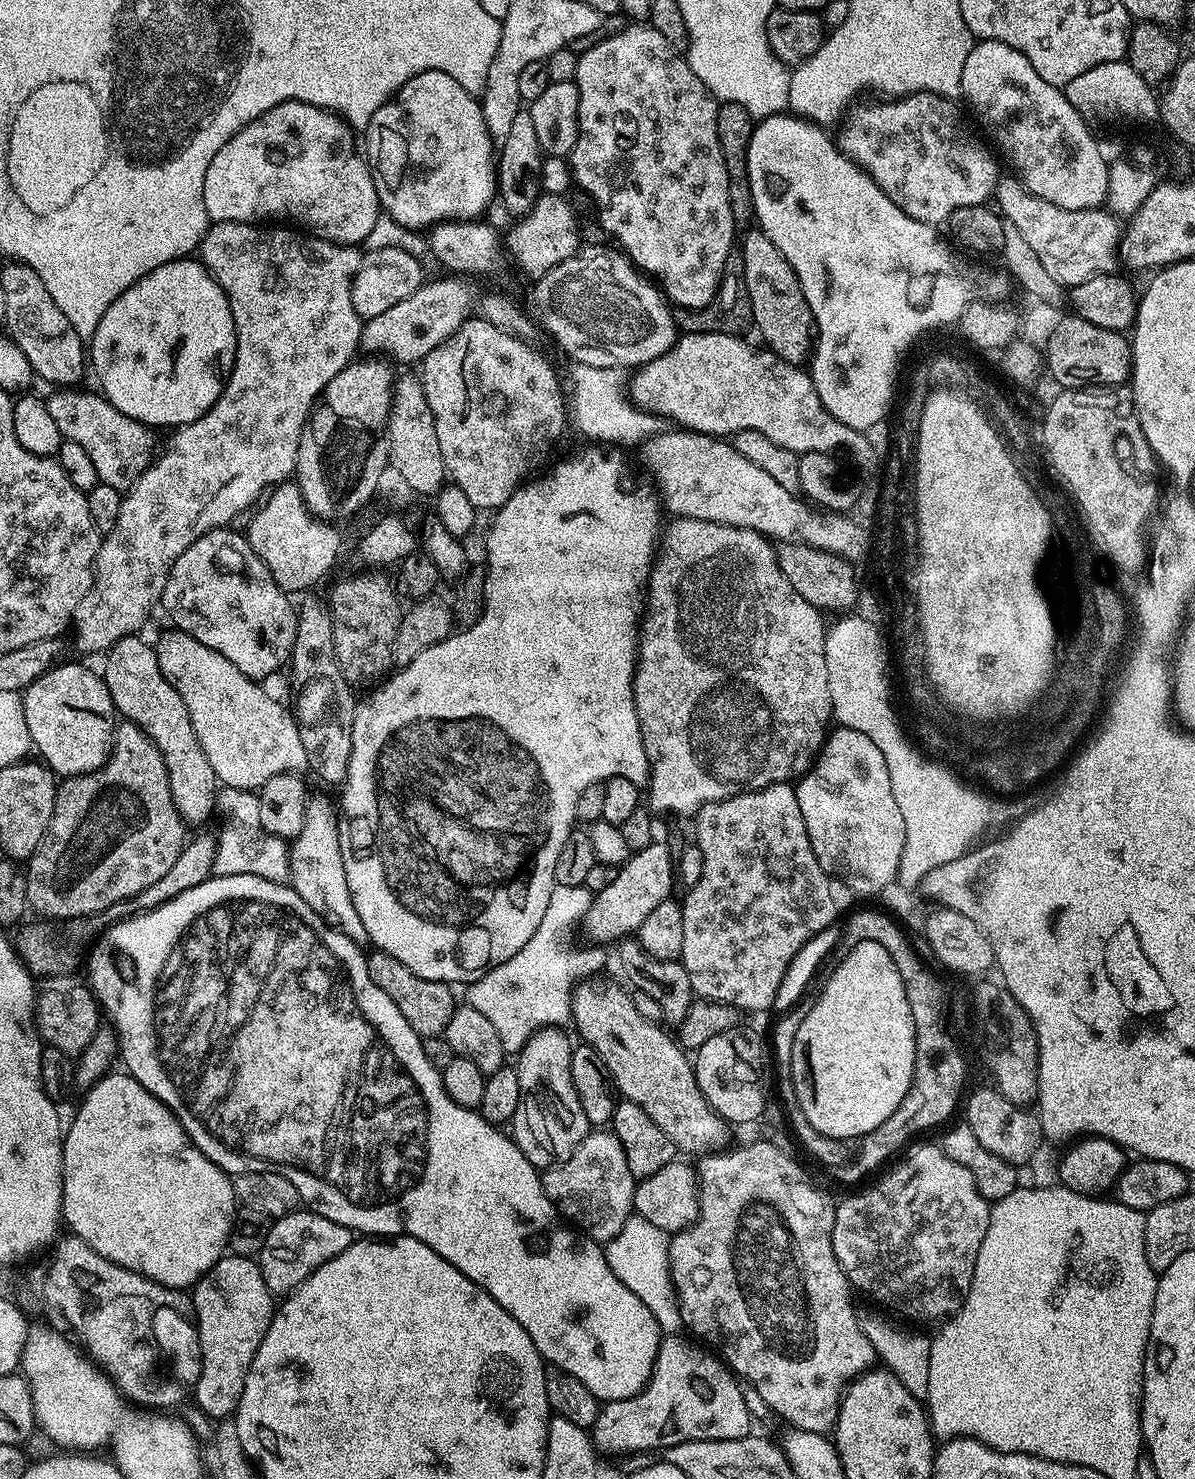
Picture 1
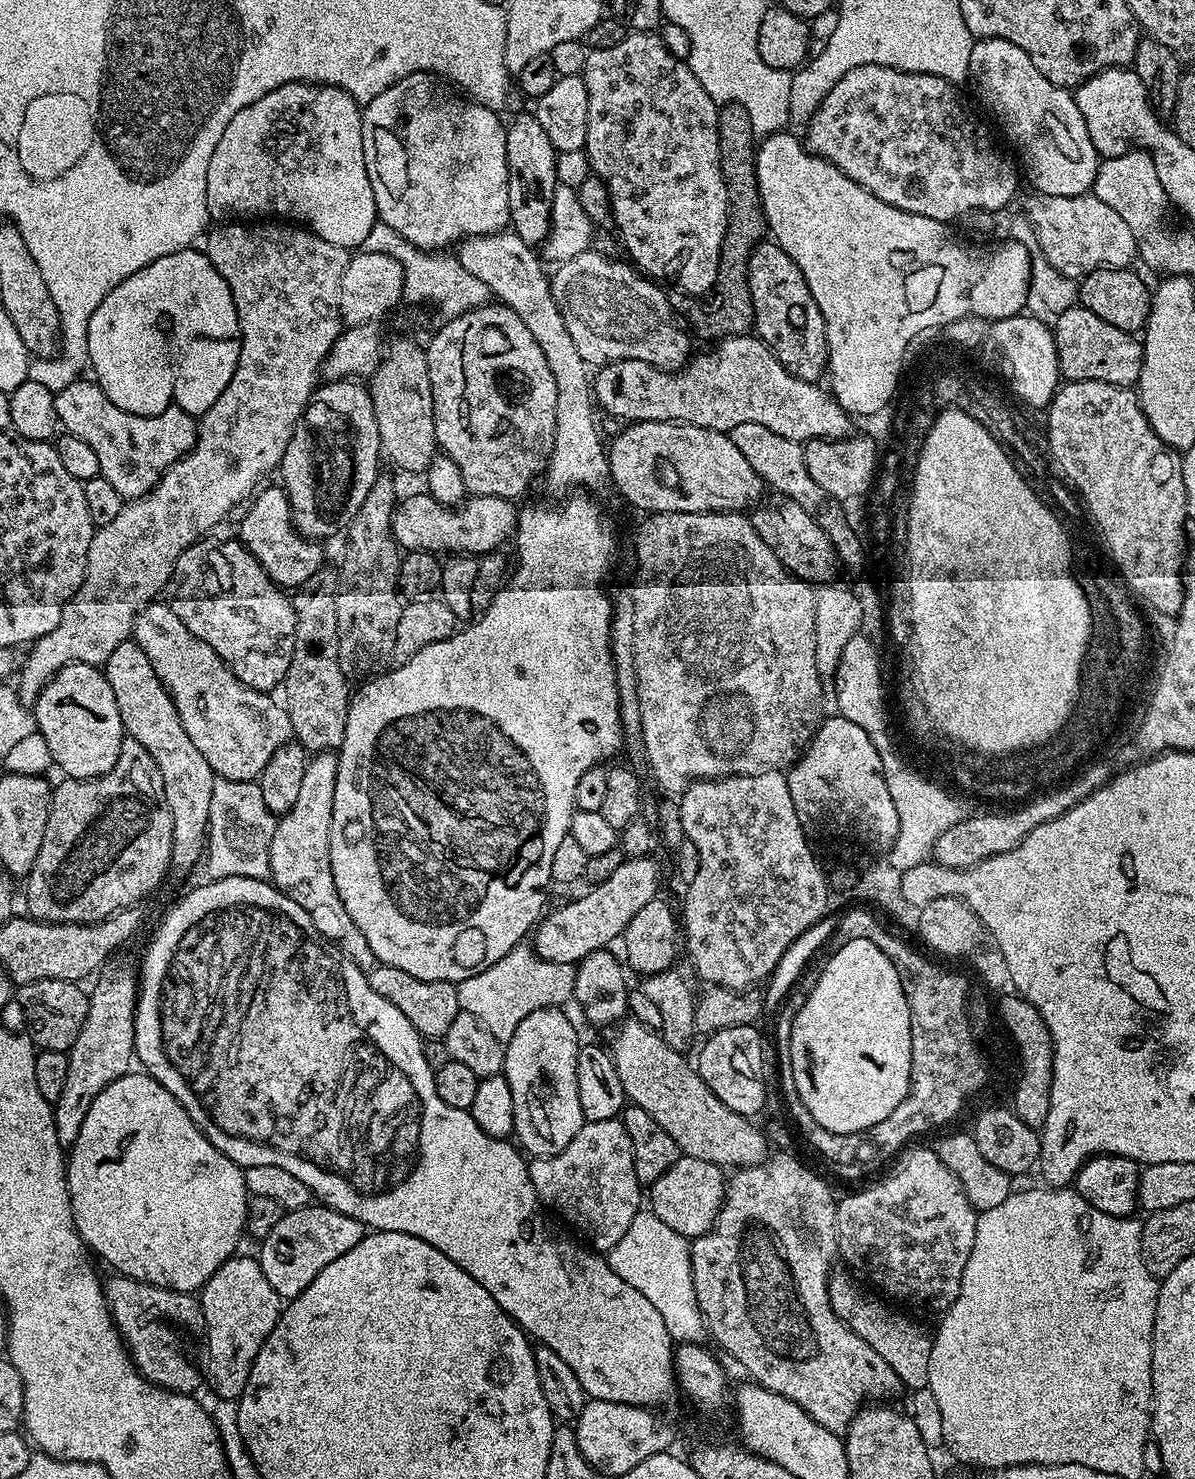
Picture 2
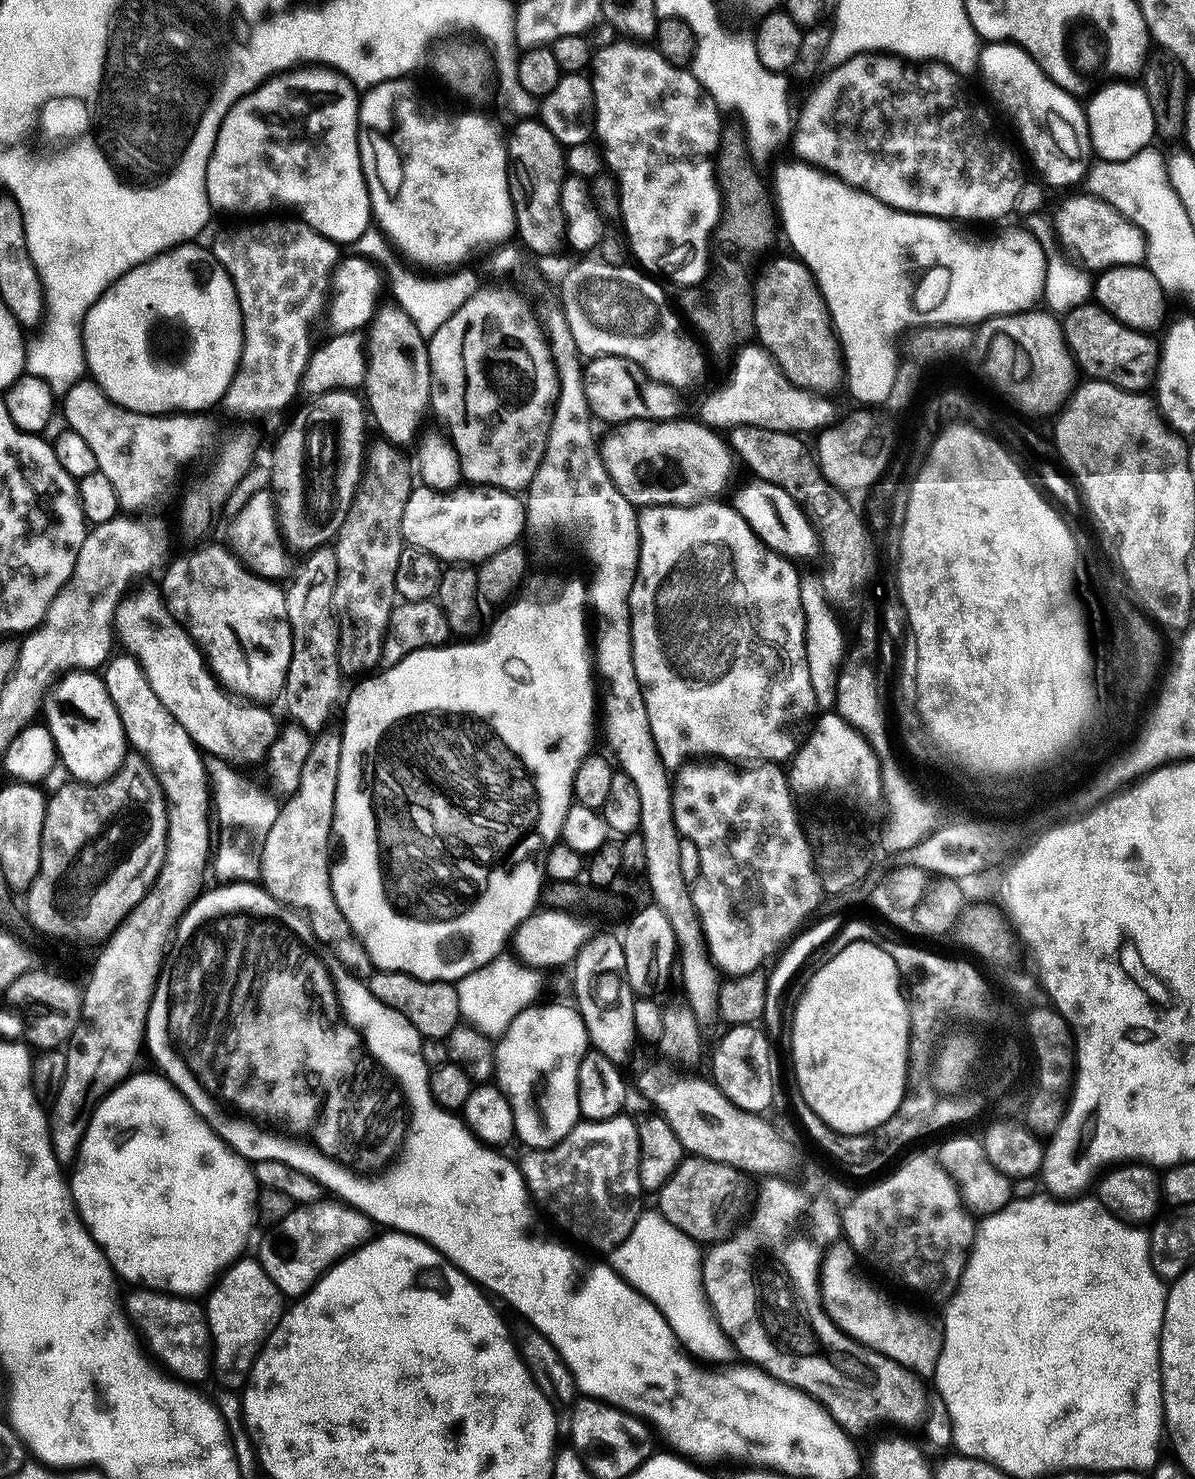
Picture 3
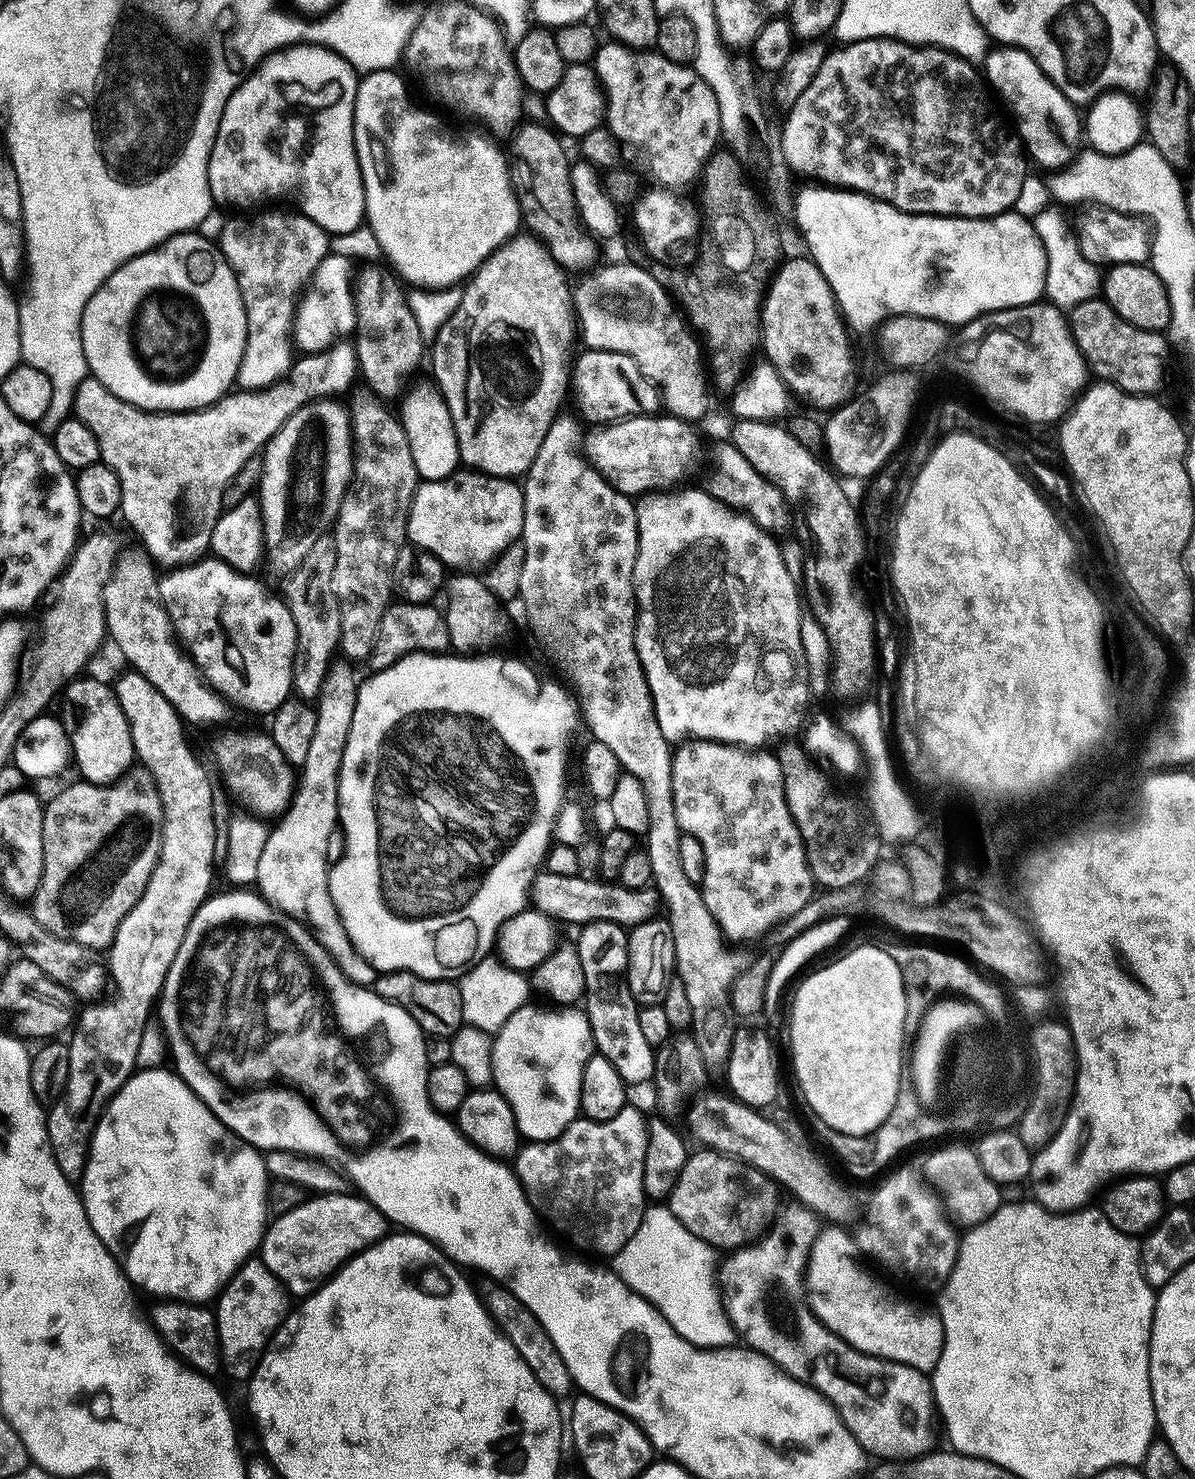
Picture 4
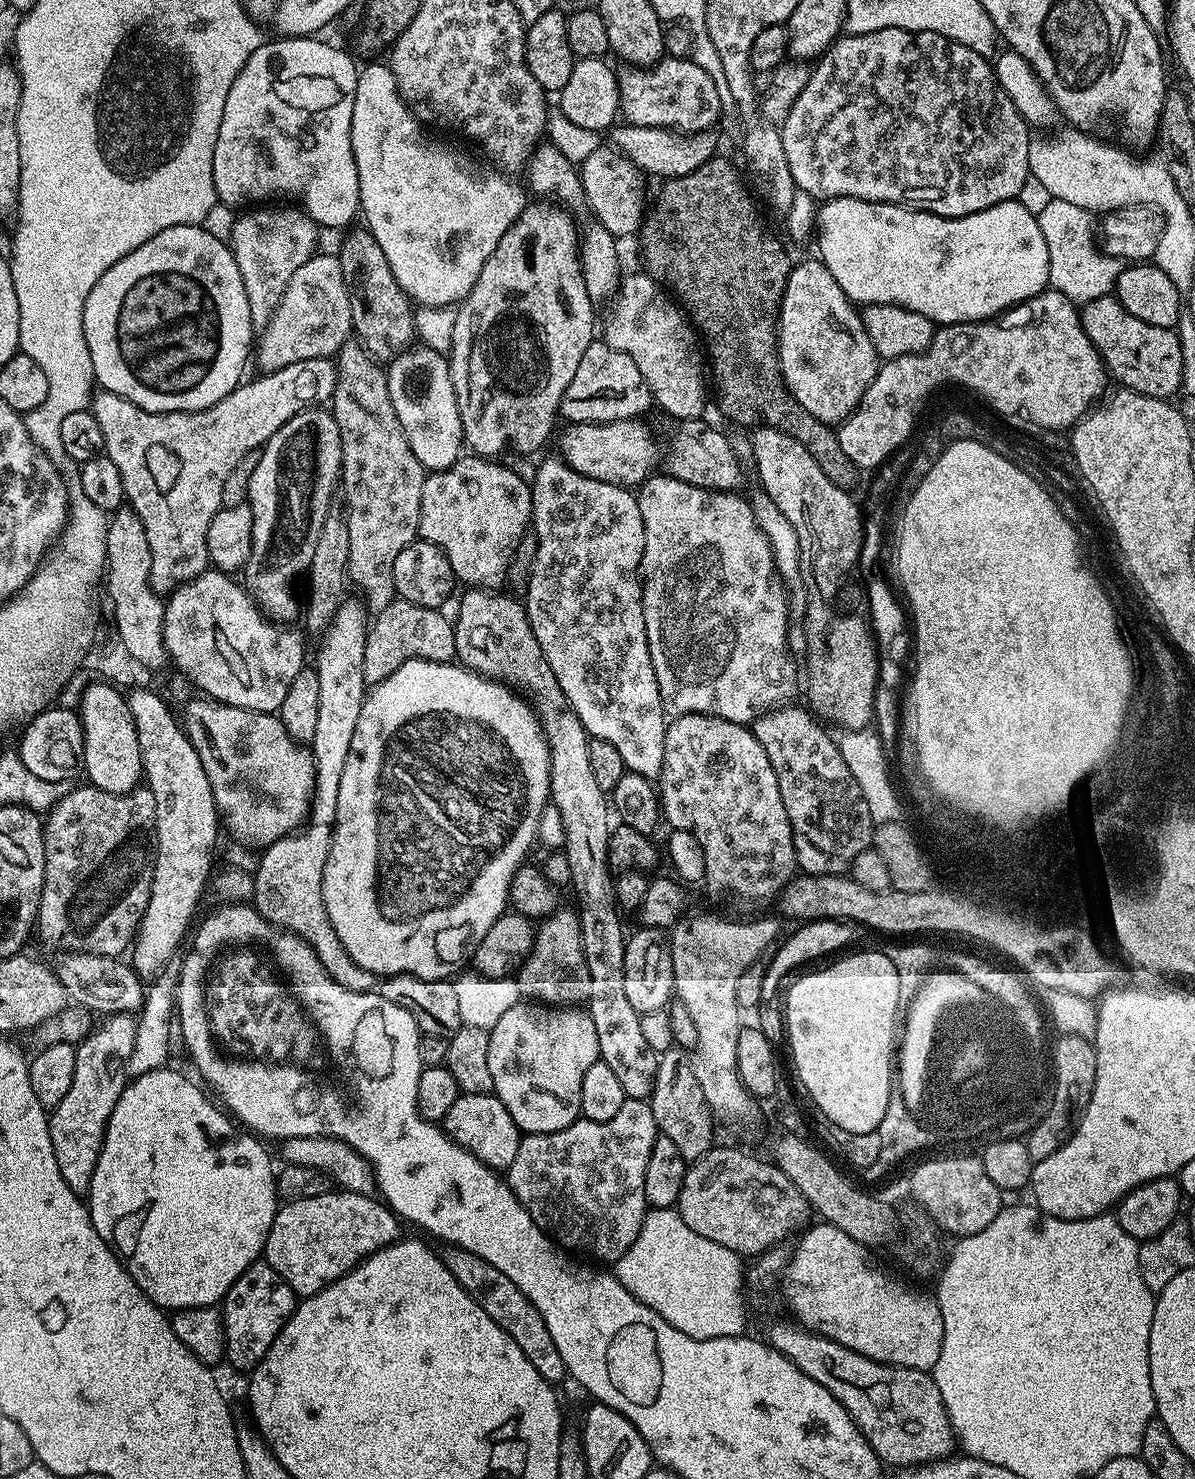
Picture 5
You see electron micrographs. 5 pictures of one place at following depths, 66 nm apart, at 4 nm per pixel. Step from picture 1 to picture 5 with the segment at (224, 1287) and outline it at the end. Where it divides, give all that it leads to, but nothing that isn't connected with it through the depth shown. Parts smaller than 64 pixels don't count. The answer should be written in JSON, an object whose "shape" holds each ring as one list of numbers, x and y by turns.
{"shape":[[257,1262,230,1286,222,1301,222,1315,225,1326,225,1346,227,1363,232,1363,238,1371,251,1373,262,1362,270,1350,274,1338,286,1326,286,1322,296,1311,298,1297,293,1288,266,1262]]}

